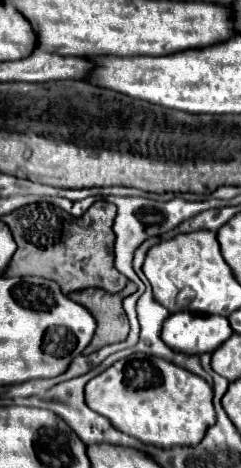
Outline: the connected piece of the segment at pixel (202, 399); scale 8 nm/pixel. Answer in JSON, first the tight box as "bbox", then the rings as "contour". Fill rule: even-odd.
{"bbox":[86,354,216,448],"contour":[[[132,354],[92,378],[86,384],[86,404],[90,410],[106,416],[116,430],[158,448],[200,444],[216,420],[212,388],[206,380],[164,358],[148,354]],[[152,378],[162,378],[162,382],[148,382]]]}

